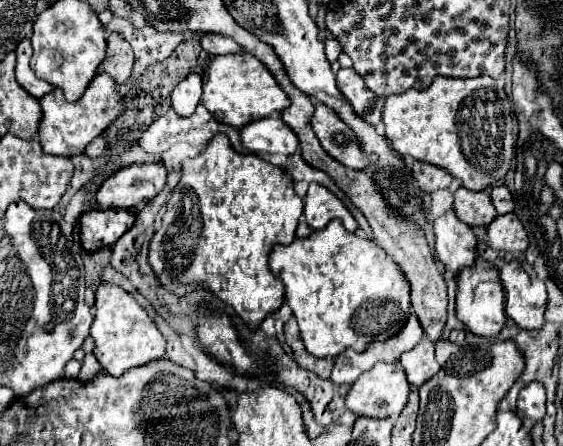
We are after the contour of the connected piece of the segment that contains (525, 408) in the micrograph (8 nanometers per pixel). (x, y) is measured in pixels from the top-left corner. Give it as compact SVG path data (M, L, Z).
M533 381L521 389L519 399L517 399L517 409L525 417L529 417L531 421L537 423L545 417L545 399L547 399L545 387L541 387L539 381Z

